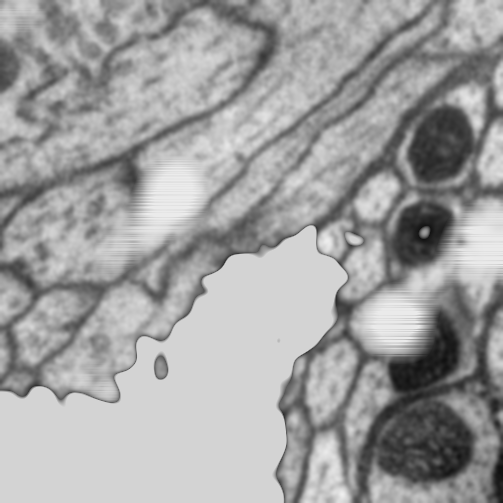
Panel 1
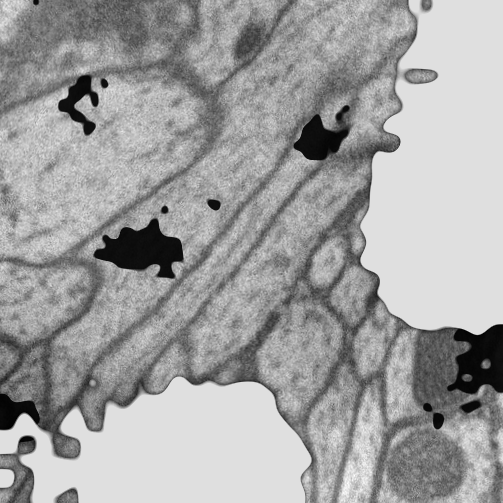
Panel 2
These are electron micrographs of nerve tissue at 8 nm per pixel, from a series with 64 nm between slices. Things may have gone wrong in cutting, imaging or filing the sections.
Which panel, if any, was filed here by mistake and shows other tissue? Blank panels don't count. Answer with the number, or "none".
none

